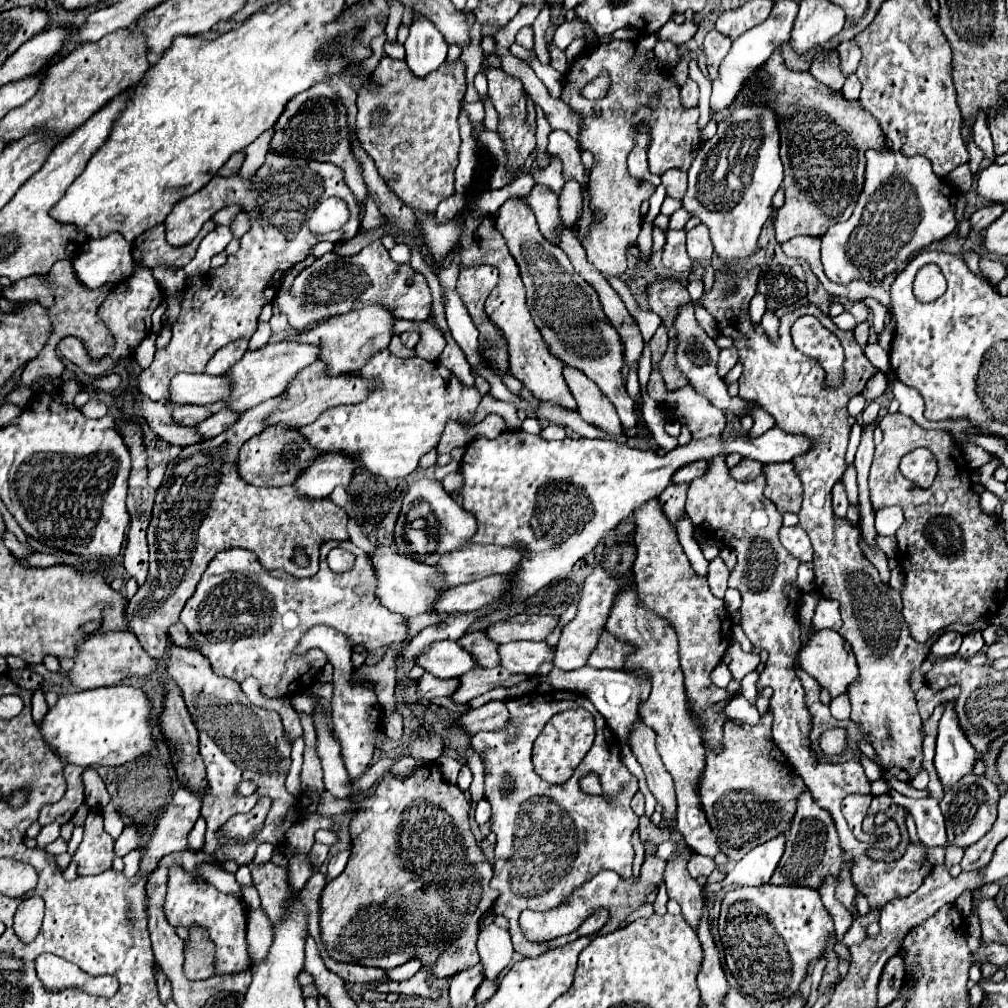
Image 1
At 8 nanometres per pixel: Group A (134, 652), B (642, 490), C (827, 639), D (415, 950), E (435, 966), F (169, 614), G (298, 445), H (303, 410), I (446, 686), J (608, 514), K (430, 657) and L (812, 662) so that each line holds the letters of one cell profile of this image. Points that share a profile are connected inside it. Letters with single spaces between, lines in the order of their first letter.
A
B J
C L
D E
F
G
H
I
K

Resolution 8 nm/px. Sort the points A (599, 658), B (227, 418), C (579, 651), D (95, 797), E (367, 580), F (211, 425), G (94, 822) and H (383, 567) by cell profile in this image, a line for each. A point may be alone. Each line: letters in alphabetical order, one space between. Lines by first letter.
A
B F
C
D
E
G
H

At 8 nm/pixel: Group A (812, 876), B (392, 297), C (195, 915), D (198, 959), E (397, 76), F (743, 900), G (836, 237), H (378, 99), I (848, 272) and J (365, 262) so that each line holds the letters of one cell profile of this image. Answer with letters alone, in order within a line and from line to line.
A
B J
C
D
E H
F
G I

